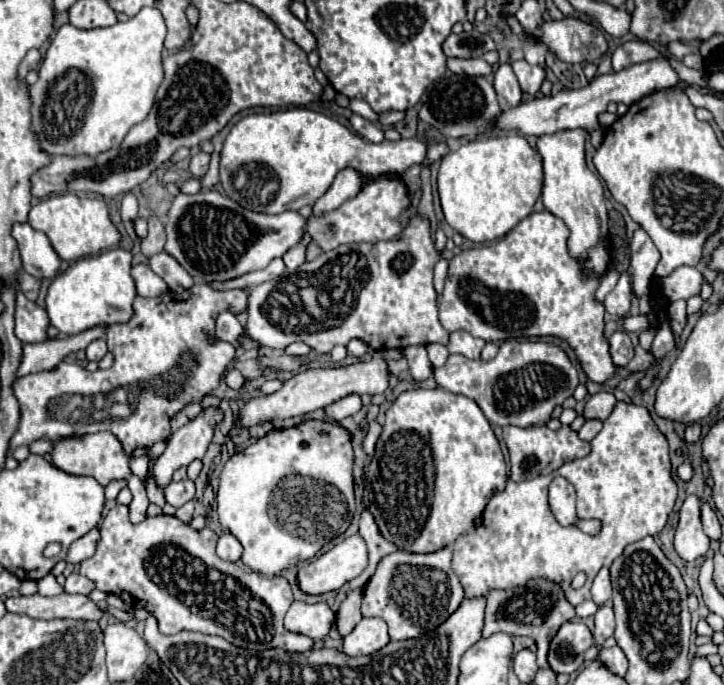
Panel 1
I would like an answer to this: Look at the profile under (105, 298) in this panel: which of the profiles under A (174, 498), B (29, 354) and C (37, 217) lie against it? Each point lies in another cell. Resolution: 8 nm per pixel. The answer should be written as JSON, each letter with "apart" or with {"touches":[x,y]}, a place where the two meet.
{"A":"apart","B":{"touches":[83,330]},"C":{"touches":[94,254]}}

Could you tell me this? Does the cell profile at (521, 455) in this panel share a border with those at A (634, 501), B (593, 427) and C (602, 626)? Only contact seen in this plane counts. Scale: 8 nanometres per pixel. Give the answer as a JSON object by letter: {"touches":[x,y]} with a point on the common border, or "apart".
{"A":{"touches":[555,470]},"B":{"touches":[581,438]},"C":"apart"}

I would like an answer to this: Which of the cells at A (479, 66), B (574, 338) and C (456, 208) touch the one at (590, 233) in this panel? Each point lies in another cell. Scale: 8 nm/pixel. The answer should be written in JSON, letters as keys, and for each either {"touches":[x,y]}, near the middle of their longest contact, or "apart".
{"A":"apart","B":{"touches":[568,235]},"C":{"touches":[542,170]}}

